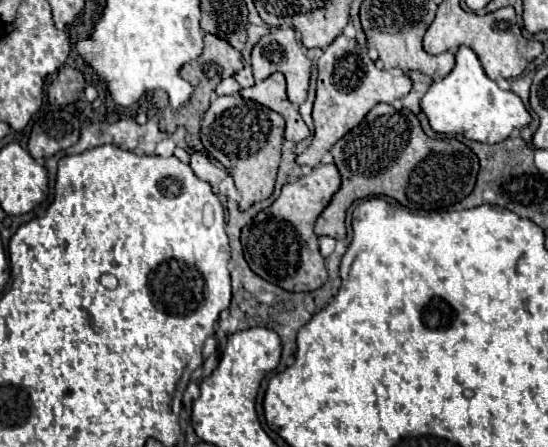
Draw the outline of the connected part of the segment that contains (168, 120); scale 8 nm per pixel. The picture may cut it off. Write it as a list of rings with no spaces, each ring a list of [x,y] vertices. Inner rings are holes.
[[[206,34],[206,36],[204,36],[204,52],[200,54],[200,58],[196,58],[196,60],[192,60],[192,62],[188,62],[188,64],[184,64],[184,66],[180,68],[180,76],[182,76],[186,82],[190,82],[190,84],[192,84],[192,90],[194,90],[194,92],[192,92],[192,98],[186,102],[186,106],[178,108],[178,110],[172,110],[166,92],[164,92],[164,90],[156,90],[156,92],[154,92],[154,104],[156,104],[156,108],[158,108],[160,128],[162,128],[164,132],[174,132],[178,126],[184,126],[194,138],[198,138],[200,116],[208,110],[208,106],[210,106],[210,96],[212,96],[216,84],[218,84],[222,78],[232,76],[232,74],[238,72],[240,68],[242,68],[242,54],[240,54],[236,48],[232,48],[226,40],[220,40],[220,38],[214,36],[214,34]]]

